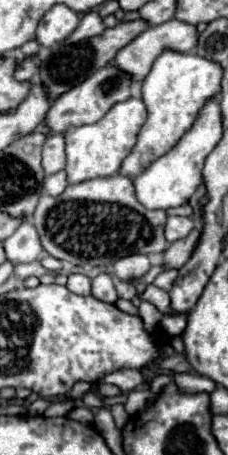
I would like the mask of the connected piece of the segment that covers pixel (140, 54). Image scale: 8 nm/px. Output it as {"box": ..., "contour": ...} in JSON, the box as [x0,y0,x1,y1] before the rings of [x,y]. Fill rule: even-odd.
{"box":[114,18,198,82],"contour":[[[172,18],[160,26],[146,28],[140,36],[136,36],[128,46],[124,46],[114,62],[120,70],[128,70],[138,82],[146,78],[154,60],[160,56],[164,46],[176,46],[176,50],[194,52],[198,44],[198,30],[196,26]]]}

